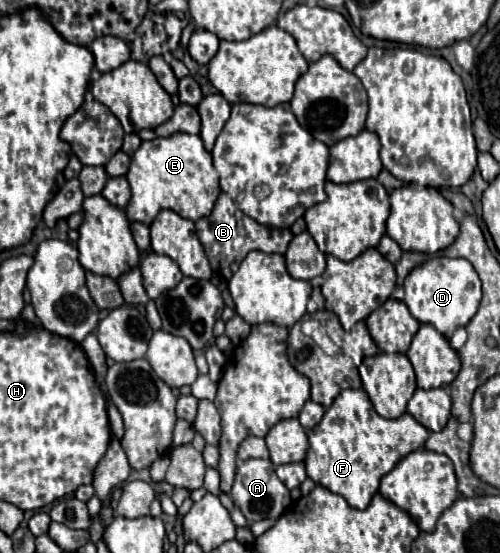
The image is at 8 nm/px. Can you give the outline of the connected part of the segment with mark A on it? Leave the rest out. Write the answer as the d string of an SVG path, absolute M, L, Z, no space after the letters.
M270 459L242 461L236 469L236 479L234 479L230 495L236 501L236 505L242 509L248 523L254 523L260 519L278 519L290 503L290 491L276 477L276 471L274 471L274 465Z

